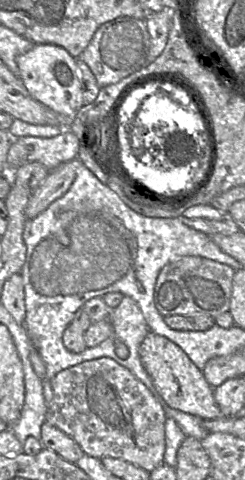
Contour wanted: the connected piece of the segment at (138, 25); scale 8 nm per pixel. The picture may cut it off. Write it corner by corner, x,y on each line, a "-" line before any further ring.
120,16
102,24
79,55
94,74
99,87
115,84
147,65
150,35
146,20

